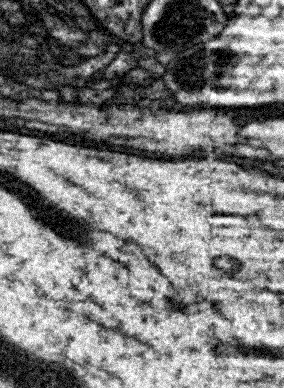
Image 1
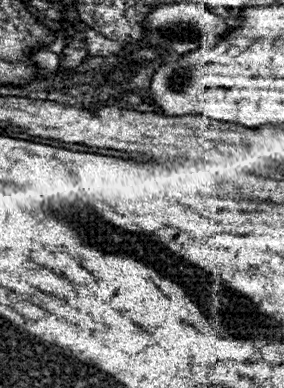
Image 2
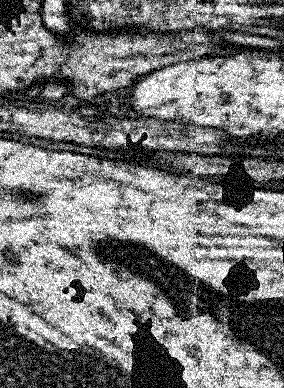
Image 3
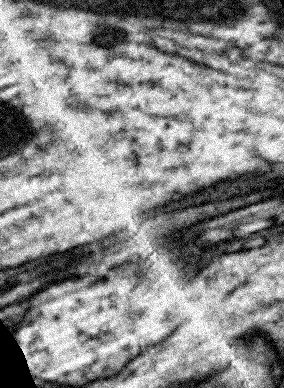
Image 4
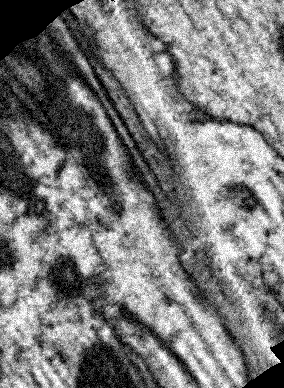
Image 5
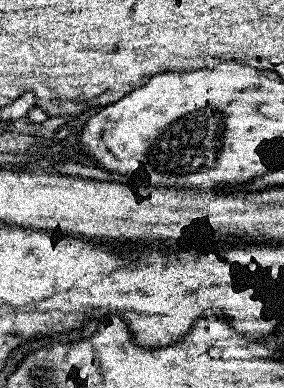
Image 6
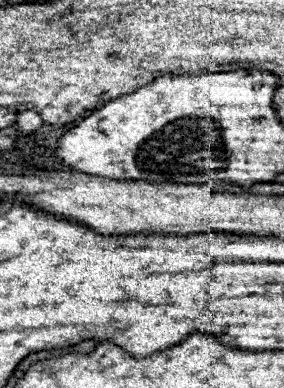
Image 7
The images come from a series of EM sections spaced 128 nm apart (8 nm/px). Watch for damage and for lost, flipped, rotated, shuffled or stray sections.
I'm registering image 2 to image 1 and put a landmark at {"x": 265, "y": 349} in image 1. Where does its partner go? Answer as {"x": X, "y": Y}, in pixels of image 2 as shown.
{"x": 271, "y": 347}

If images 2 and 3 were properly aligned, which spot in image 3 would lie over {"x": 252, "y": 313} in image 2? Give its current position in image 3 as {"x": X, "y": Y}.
{"x": 260, "y": 312}

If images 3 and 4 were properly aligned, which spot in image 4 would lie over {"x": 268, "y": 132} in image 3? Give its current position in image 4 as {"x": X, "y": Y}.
{"x": 48, "y": 320}

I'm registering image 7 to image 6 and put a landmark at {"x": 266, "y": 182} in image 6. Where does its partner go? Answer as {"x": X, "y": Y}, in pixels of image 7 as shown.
{"x": 266, "y": 182}

